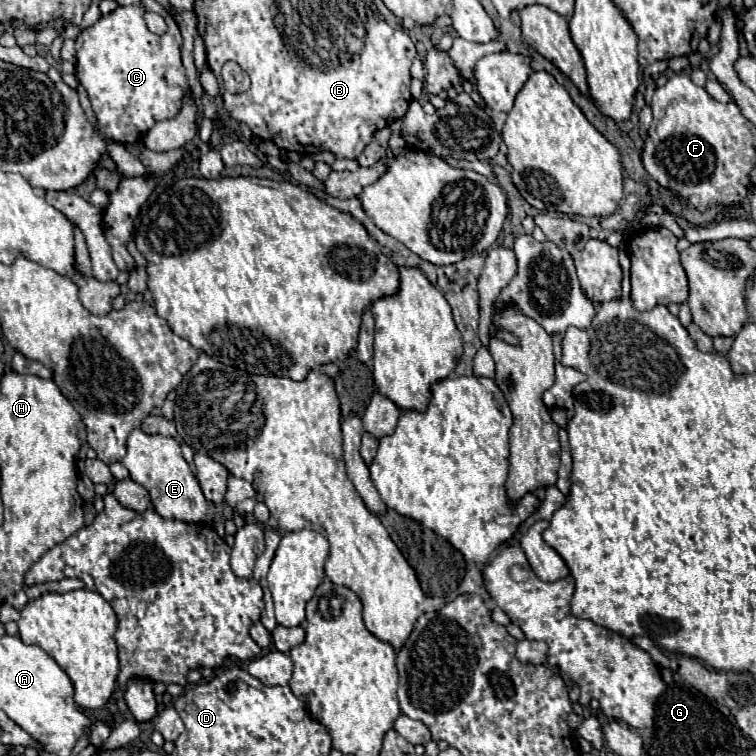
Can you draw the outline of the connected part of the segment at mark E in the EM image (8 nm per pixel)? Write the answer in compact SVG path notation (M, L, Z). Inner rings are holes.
M134 429L128 437L128 453L120 463L128 469L130 477L136 483L146 487L152 505L160 517L180 519L186 523L204 523L208 519L208 503L186 459L182 457L182 449L176 443L176 439L162 435L148 435L142 429Z

